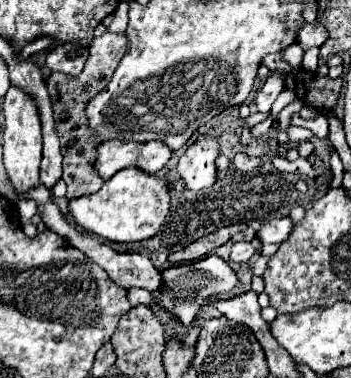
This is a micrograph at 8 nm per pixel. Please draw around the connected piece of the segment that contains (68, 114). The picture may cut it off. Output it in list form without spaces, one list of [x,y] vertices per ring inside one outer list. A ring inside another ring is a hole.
[[[105,32],[101,38],[95,38],[91,42],[91,54],[87,58],[87,66],[79,76],[67,76],[67,74],[51,74],[47,78],[49,96],[53,102],[55,112],[55,130],[61,140],[61,152],[63,152],[63,180],[67,184],[67,198],[79,198],[85,194],[93,194],[103,186],[103,180],[93,170],[95,162],[95,146],[87,146],[87,122],[83,114],[83,106],[87,104],[87,98],[95,96],[111,78],[115,72],[119,60],[127,52],[127,36],[117,32]]]

